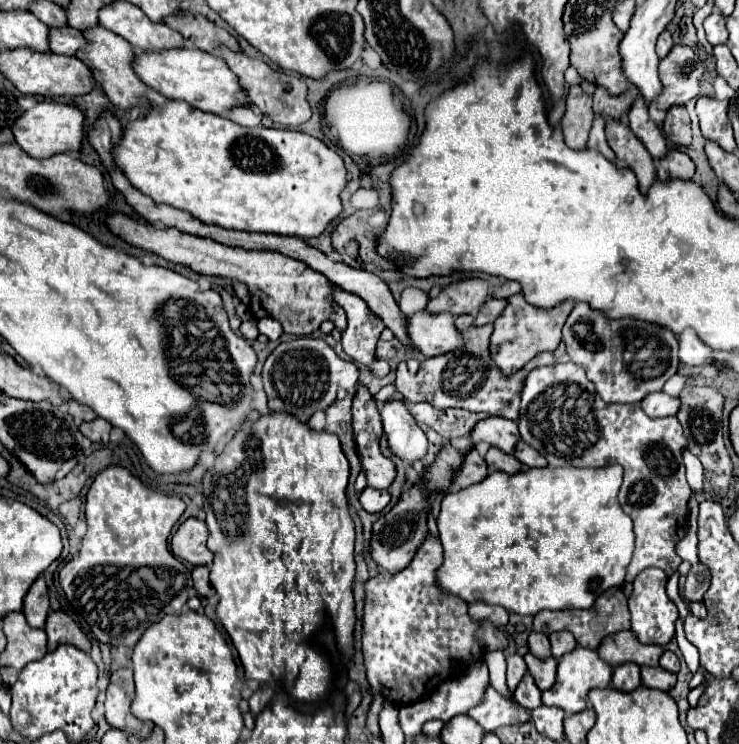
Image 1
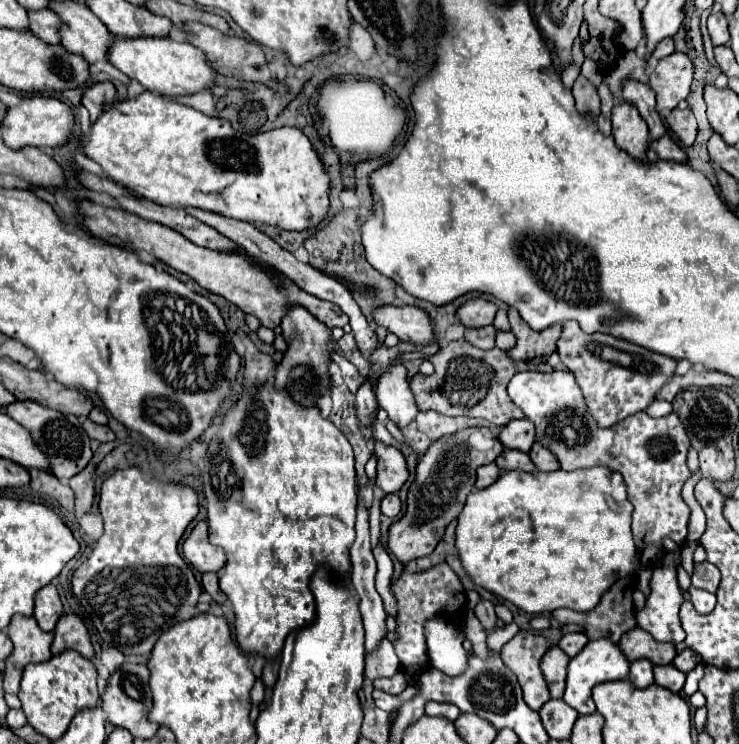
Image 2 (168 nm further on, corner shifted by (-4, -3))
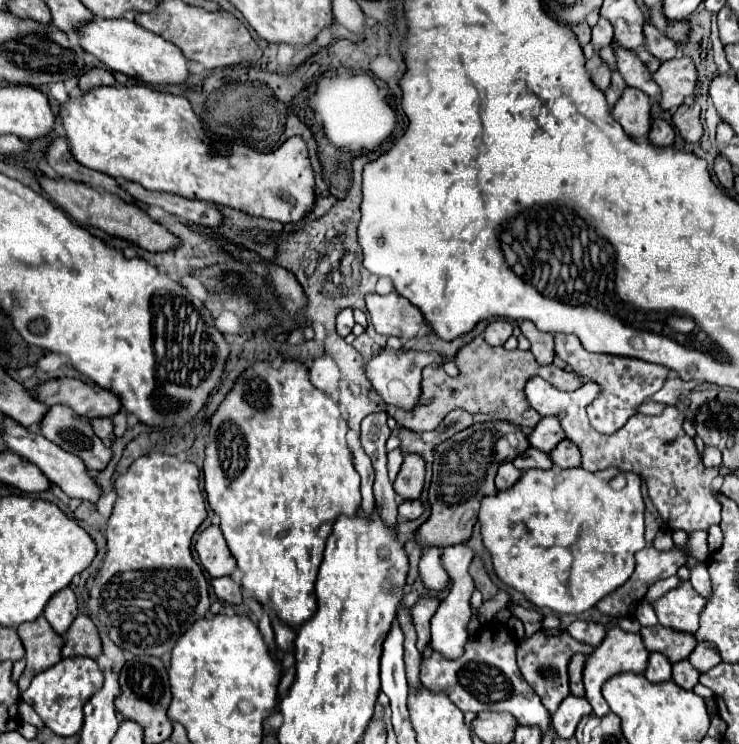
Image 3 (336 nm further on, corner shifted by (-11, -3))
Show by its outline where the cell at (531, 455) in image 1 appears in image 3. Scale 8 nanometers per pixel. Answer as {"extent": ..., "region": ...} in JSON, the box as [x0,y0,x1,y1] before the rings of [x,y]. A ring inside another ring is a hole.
{"extent":[549,440,581,468],"region":[[[563,440],[559,442],[551,452],[549,452],[551,460],[555,466],[559,468],[577,468],[581,464],[581,454],[579,454],[579,448],[569,442],[569,440]]]}

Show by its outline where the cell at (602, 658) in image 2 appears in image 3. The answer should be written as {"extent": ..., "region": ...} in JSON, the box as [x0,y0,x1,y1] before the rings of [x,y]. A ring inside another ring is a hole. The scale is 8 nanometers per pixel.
{"extent":[583,628,649,716],"region":[[[611,628],[607,630],[605,640],[587,656],[585,668],[583,668],[583,686],[585,686],[585,698],[587,702],[593,706],[593,714],[595,716],[605,716],[609,712],[607,702],[601,696],[601,686],[615,674],[623,674],[623,672],[645,672],[647,668],[647,658],[649,652],[643,646],[643,640],[639,634],[633,632],[623,632],[621,628]]]}

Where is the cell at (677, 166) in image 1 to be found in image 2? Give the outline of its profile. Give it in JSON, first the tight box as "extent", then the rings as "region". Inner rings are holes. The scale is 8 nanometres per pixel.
{"extent":[648,134,686,162],"region":[[[664,134],[664,138],[650,140],[648,150],[650,150],[650,154],[654,154],[654,156],[660,158],[660,160],[686,162],[686,154],[684,154],[684,150],[682,150],[682,148],[668,136],[668,134]]]}

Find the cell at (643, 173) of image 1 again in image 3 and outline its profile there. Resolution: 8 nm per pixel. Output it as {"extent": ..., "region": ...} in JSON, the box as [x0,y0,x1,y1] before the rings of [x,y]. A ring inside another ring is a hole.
{"extent":[613,88,651,140],"region":[[[625,88],[619,102],[613,108],[613,118],[623,126],[629,138],[637,140],[649,134],[651,130],[651,104],[647,94],[635,88]]]}

